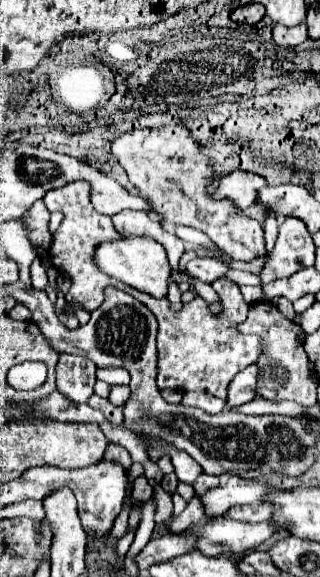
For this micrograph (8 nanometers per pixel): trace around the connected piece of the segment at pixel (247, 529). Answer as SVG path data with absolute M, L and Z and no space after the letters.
M216 518L202 528L202 532L198 536L198 550L206 556L220 556L220 554L228 554L228 552L240 554L240 552L248 552L248 550L260 546L262 542L272 538L272 534L276 534L276 532L278 532L278 524L272 520L248 524L248 522L238 522L232 518Z

